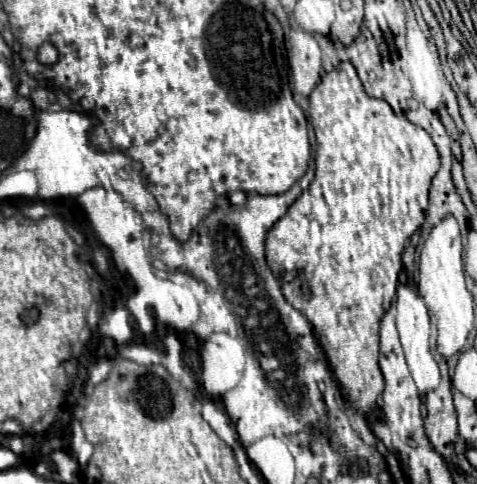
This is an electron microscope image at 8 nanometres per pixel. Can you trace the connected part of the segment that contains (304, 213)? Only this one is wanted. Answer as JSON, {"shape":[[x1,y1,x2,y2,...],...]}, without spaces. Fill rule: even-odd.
{"shape":[[341,63,339,67,335,67,331,73,327,73,321,83,313,89,313,93,309,95,309,101,311,101,311,107,309,107,309,113,311,113,311,125,315,129,315,135,317,135,317,155,315,155,315,179,311,181,309,189,303,191,301,196,289,207,289,211,271,227,271,231,267,233,265,237,265,257,267,257,267,265,271,267,273,275,279,279,281,283,281,289,283,289,283,295,285,299,295,307,299,309,301,313,305,313,305,317,311,321,313,329,315,329,315,335,317,335,317,341,321,343,329,363,331,363,331,369,333,369,333,375,337,379,337,383,345,389,347,393,347,401,351,403,351,407,359,413,361,419,365,419,367,423,375,423,377,421,377,399,381,397,383,393,383,373,377,365,377,355,379,355,379,323,383,319,383,315,387,313,387,309,391,307,391,301,395,297,395,287,397,287,397,277,403,269,403,263,401,263,401,255,403,255,403,249,405,249,405,243,409,241,409,237,413,235,415,229,419,229,419,225,423,223,423,217,425,217,425,209,427,209,427,193,429,193,429,187,431,187,431,179,435,177,437,169,439,169,439,157,437,157,437,149,431,141,431,137,427,135,425,129,413,125,411,121,407,121,405,117,397,117,391,109,391,105,385,101,385,99,375,99,375,97,369,97,353,69,351,63]]}

